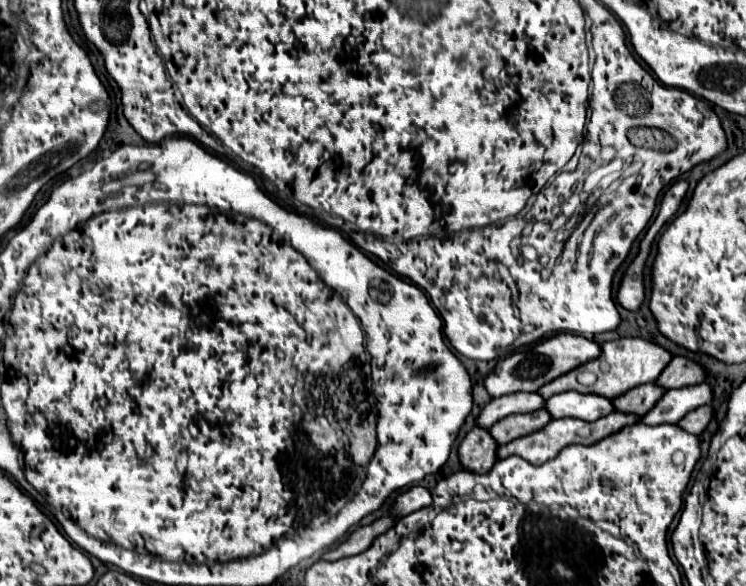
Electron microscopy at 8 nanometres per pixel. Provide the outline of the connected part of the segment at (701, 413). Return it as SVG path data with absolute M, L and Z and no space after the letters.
M701 406L701 408L695 408L693 412L689 412L687 416L683 416L677 422L677 426L683 428L683 430L687 430L689 434L701 434L705 430L705 426L709 424L711 416L713 416L711 406Z

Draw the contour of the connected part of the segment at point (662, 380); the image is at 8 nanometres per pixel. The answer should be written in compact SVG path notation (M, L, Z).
M675 356L663 368L663 372L659 374L659 378L655 382L657 382L657 386L671 390L671 388L683 388L689 384L701 384L705 378L707 378L707 372L699 364L695 364L689 358Z

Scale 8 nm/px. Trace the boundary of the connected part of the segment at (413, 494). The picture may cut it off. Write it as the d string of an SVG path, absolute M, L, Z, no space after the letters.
M413 486L413 488L409 488L407 492L403 492L403 494L399 494L399 496L395 498L389 516L393 516L393 518L403 518L403 516L407 516L407 514L411 514L411 512L415 512L415 510L419 510L419 508L429 506L431 502L433 502L433 500L431 500L431 492L429 492L427 488L423 488L423 486Z

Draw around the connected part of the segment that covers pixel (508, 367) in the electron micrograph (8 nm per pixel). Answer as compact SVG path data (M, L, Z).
M555 334L535 346L529 346L521 352L513 352L511 356L503 358L497 362L497 366L485 376L483 386L491 398L501 398L505 394L515 394L515 392L535 392L543 384L567 374L571 368L577 368L579 364L585 364L593 358L597 358L601 352L597 342L591 342L583 336L577 334Z

